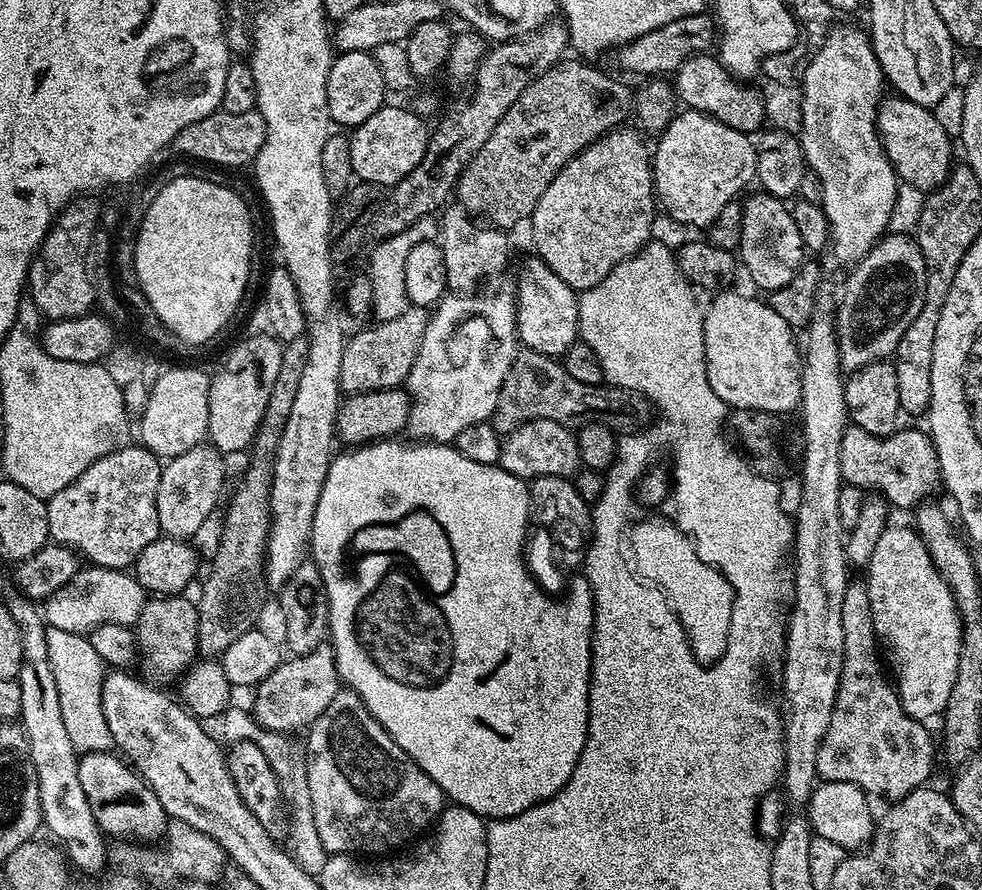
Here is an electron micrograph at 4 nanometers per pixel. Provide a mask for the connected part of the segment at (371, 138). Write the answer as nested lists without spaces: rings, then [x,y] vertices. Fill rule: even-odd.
[[[385,106],[370,114],[366,122],[351,129],[348,145],[355,179],[377,186],[393,186],[400,183],[426,154],[430,128],[424,124],[427,124],[425,117],[419,116],[411,107]]]

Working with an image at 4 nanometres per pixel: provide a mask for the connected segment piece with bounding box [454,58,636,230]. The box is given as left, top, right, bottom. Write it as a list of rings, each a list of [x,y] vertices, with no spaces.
[[[561,59],[552,68],[546,69],[536,80],[530,82],[521,96],[502,115],[494,126],[493,133],[483,143],[482,148],[474,154],[467,166],[462,170],[456,183],[454,196],[459,207],[469,214],[481,212],[484,216],[492,216],[491,223],[501,230],[509,230],[531,217],[534,206],[538,206],[538,198],[554,182],[554,178],[573,160],[586,146],[593,144],[597,138],[619,128],[624,120],[633,115],[636,98],[634,88],[607,76],[600,68],[591,68],[591,63],[583,59]]]

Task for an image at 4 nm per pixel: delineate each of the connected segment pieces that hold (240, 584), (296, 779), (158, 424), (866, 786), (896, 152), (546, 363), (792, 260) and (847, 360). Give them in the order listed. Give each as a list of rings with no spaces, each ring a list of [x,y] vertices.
[[[307,335],[290,339],[283,345],[281,369],[277,381],[270,390],[270,399],[259,430],[253,440],[253,451],[257,452],[249,464],[242,480],[243,483],[233,494],[224,516],[222,532],[212,560],[212,566],[202,584],[202,592],[196,598],[198,607],[197,653],[204,658],[223,655],[235,639],[257,625],[257,618],[268,594],[265,572],[265,546],[268,544],[269,486],[272,482],[272,459],[286,418],[294,406],[298,394],[299,380],[309,354]]]
[[[229,706],[220,713],[219,723],[224,723],[224,736],[229,745],[240,741],[254,742],[261,747],[262,754],[270,758],[270,766],[274,774],[280,780],[280,788],[283,790],[284,799],[290,811],[290,840],[292,836],[291,851],[296,857],[296,864],[302,866],[302,870],[318,874],[322,870],[322,862],[327,862],[330,853],[326,846],[322,846],[322,838],[318,838],[318,826],[314,826],[314,810],[310,802],[310,786],[308,785],[308,765],[303,751],[296,749],[295,739],[289,738],[282,732],[271,732],[260,727],[255,716],[247,707],[235,708]]]
[[[180,366],[178,368],[165,369],[155,378],[151,384],[150,396],[143,408],[140,420],[141,445],[148,448],[162,460],[169,460],[185,453],[196,444],[201,443],[206,437],[209,424],[209,386],[211,375],[198,368]]]
[[[849,583],[846,598],[842,598],[842,638],[844,639],[844,661],[838,682],[838,694],[830,724],[826,726],[824,740],[818,746],[816,775],[821,781],[850,782],[867,793],[869,797],[881,796],[884,802],[895,802],[906,798],[914,790],[925,787],[932,776],[932,763],[938,760],[938,748],[932,745],[932,736],[921,721],[910,718],[902,710],[900,695],[893,681],[886,675],[882,663],[882,652],[878,647],[874,618],[870,610],[867,583]]]
[[[899,94],[890,96],[881,99],[876,110],[876,130],[880,133],[880,141],[897,177],[927,194],[939,188],[954,167],[952,140],[931,107],[916,105]]]
[[[521,347],[510,366],[510,374],[506,374],[506,382],[502,382],[498,428],[501,433],[507,434],[531,420],[549,420],[573,430],[579,430],[585,424],[605,424],[617,434],[627,434],[647,428],[653,412],[648,397],[640,392],[583,384],[566,374],[559,359]]]
[[[756,190],[749,200],[743,201],[742,238],[738,249],[738,260],[748,271],[748,276],[764,288],[765,293],[778,290],[794,278],[794,274],[805,263],[806,249],[802,238],[798,238],[798,226],[794,226],[794,218],[789,205],[783,200],[763,190]]]
[[[908,234],[885,235],[849,272],[852,273],[844,284],[844,297],[840,304],[838,300],[838,311],[834,319],[840,342],[840,367],[845,373],[851,374],[867,364],[887,361],[895,353],[898,338],[902,338],[906,326],[910,326],[910,322],[918,318],[918,310],[922,310],[928,275],[922,250]]]

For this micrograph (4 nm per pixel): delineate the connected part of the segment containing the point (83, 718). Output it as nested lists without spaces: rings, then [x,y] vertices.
[[[48,627],[46,650],[49,651],[50,666],[58,687],[62,722],[65,723],[70,742],[80,754],[109,751],[113,747],[112,735],[102,714],[101,704],[101,686],[104,684],[106,666],[99,654],[85,635],[57,627]]]

